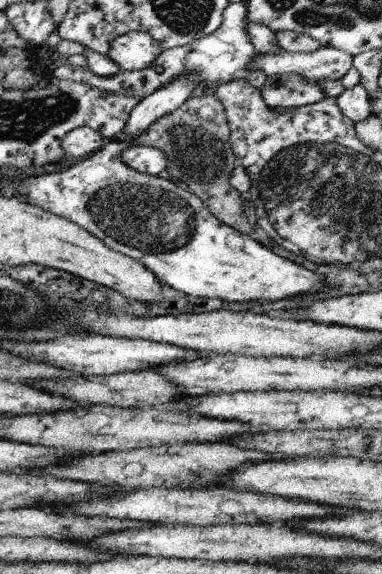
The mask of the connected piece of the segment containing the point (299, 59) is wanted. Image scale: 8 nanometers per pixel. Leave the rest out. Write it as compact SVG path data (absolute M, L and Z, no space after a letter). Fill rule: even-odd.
M321 46L313 53L289 53L273 51L253 57L251 71L263 71L266 77L273 75L301 75L307 80L341 81L353 66L353 56L345 51Z

